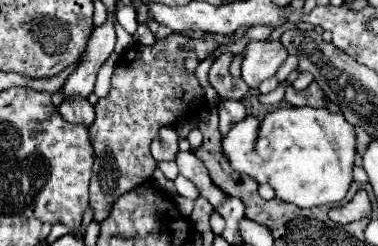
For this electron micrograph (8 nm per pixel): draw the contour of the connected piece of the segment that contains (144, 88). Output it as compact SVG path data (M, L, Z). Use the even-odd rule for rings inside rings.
M238 31L236 35L230 35L228 39L224 39L224 35L212 35L208 33L206 39L193 39L183 35L170 35L161 40L161 44L165 44L167 48L167 59L165 63L156 63L156 53L150 47L144 45L136 45L132 47L134 51L134 59L128 59L126 52L118 63L114 75L112 75L112 89L110 95L106 99L100 99L96 105L96 121L90 127L90 143L94 149L94 167L92 167L92 181L90 181L90 205L94 209L94 219L102 221L104 215L108 215L112 203L132 191L134 187L146 183L152 175L152 171L156 169L156 161L150 155L150 143L156 139L160 127L164 125L174 125L178 121L180 115L190 117L196 115L200 111L200 105L196 105L196 101L204 101L204 89L200 85L200 81L196 79L194 73L186 71L184 67L184 59L188 55L188 51L196 51L196 55L200 61L205 60L215 49L218 43L234 43L238 41L244 31Z

